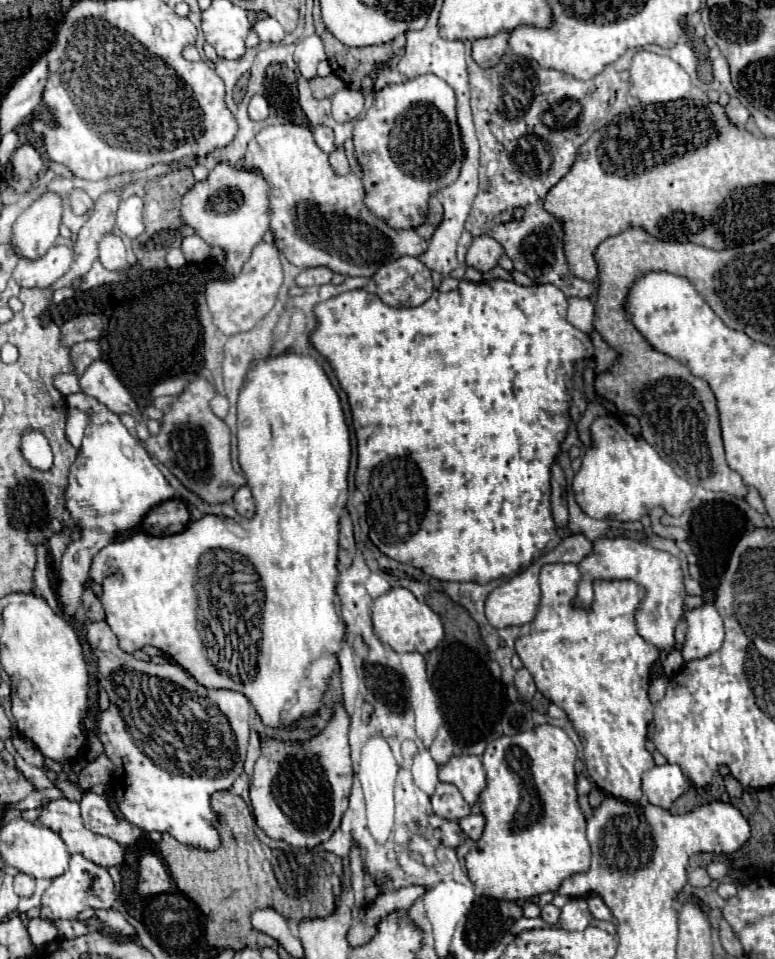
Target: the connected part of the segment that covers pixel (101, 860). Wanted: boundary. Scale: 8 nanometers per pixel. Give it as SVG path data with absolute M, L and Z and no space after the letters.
M58 798L58 800L50 800L46 802L42 808L40 808L40 816L38 816L38 822L44 824L46 828L54 830L66 844L68 852L70 854L82 854L84 858L88 858L90 862L96 862L100 866L116 866L116 864L122 864L124 860L124 848L120 844L116 844L114 840L110 838L104 838L100 834L94 834L90 832L82 818L80 818L80 806L76 800L68 800L68 798Z

